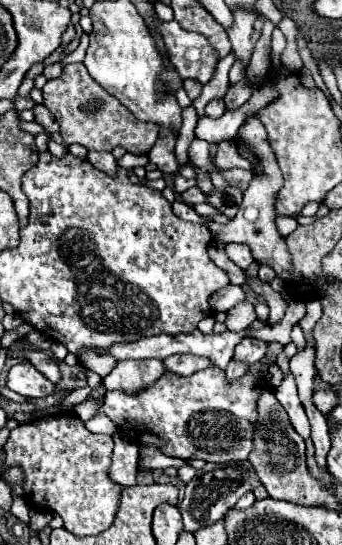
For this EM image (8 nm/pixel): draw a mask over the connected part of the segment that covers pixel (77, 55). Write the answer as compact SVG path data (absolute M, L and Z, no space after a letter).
M82 34L78 47L72 53L61 59L60 62L62 66L64 67L68 64L83 62L87 48L88 34Z

